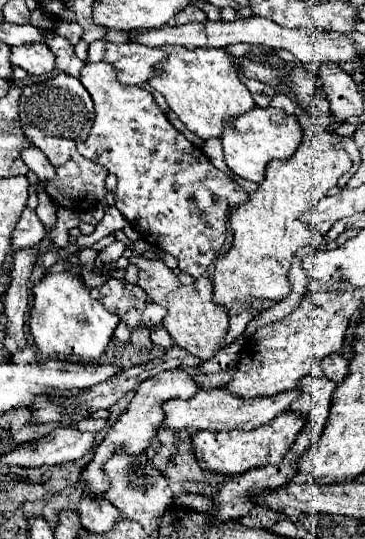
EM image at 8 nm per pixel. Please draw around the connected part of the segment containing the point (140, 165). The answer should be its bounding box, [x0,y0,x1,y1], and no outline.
[77,63,247,279]

